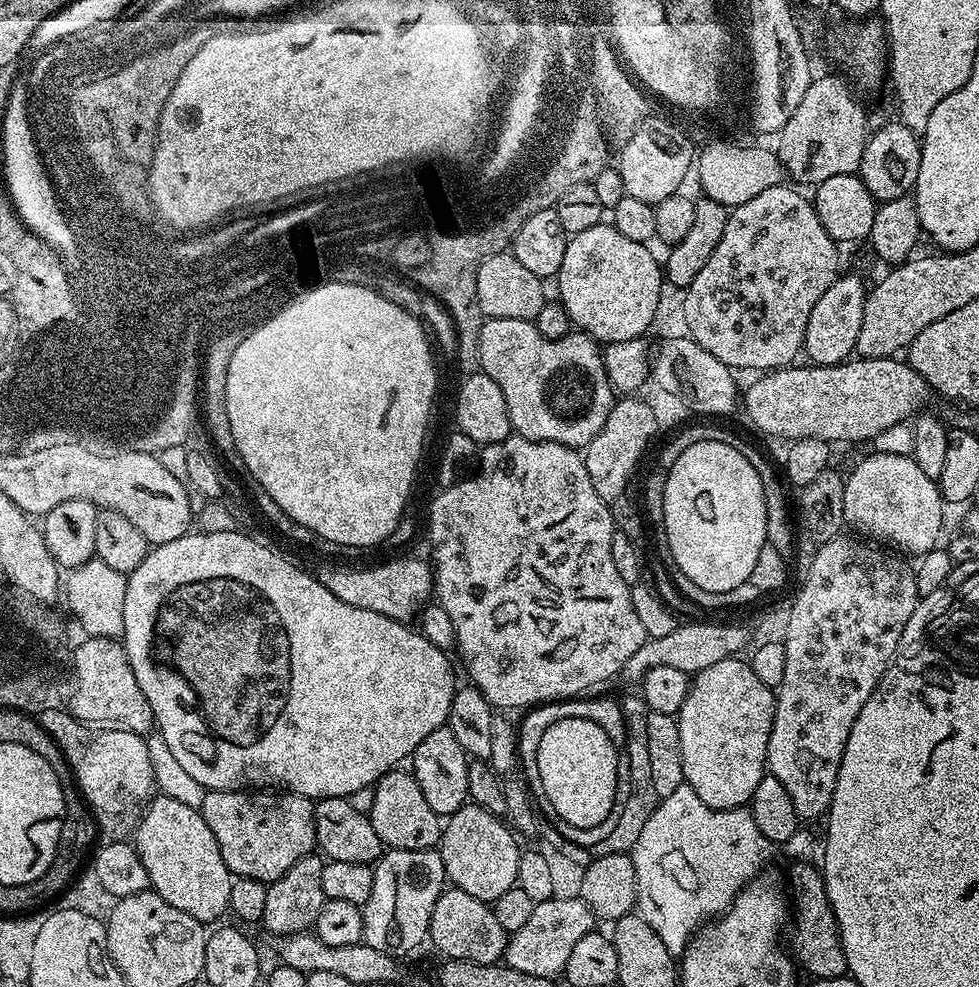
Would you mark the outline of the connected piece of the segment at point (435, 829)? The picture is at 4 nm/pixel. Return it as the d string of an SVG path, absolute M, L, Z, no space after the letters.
M393 770L383 776L372 788L374 802L370 819L378 834L381 845L396 850L435 849L440 843L442 831L441 817L430 810L430 802L426 802L422 794L422 786L418 786L415 776L408 770Z

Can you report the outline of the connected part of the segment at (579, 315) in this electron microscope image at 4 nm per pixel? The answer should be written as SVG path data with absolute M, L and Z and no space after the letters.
M601 222L598 226L590 226L590 230L582 230L571 237L566 246L566 254L562 254L562 266L554 277L556 288L560 291L558 302L570 314L573 325L579 331L589 335L601 345L627 340L639 340L644 331L656 320L656 311L660 308L660 295L666 289L666 281L661 261L656 260L653 249L647 244L633 242L618 234L611 223Z

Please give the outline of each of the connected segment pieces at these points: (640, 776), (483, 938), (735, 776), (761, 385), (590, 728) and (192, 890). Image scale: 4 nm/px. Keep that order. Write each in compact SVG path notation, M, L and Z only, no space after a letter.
M634 692L623 699L621 698L620 705L623 710L624 720L627 723L624 754L626 757L626 772L628 768L628 780L630 784L625 789L624 793L627 796L626 803L621 817L619 817L619 821L615 825L615 829L611 831L605 840L590 848L591 855L594 858L609 857L610 854L622 853L627 855L631 853L633 846L637 844L643 827L646 826L647 819L650 818L650 814L654 812L660 801L657 791L654 790L653 779L650 778L650 754L647 753L646 739L648 708L645 705L643 697Z
M445 887L437 904L433 906L427 939L450 960L469 960L475 964L495 964L505 955L509 933L502 930L491 907L478 898L470 898L466 890Z
M729 658L706 666L706 670L691 677L686 702L682 702L678 713L678 734L682 742L682 770L684 783L689 784L706 802L706 806L726 810L743 808L751 801L758 782L766 775L768 767L768 743L770 730L774 722L776 694L754 675L751 663L740 661L740 658Z
M887 356L886 358L849 358L842 364L825 364L823 366L807 366L808 368L796 368L797 366L789 366L786 368L778 368L775 370L765 371L748 389L742 392L742 412L752 419L752 424L760 432L765 432L768 436L781 436L784 442L801 440L802 438L818 438L819 440L827 440L835 442L841 440L844 444L860 444L863 440L868 442L875 441L878 434L882 434L882 430L890 430L890 426L898 426L899 424L911 421L925 407L924 404L930 397L930 389L926 381L922 378L922 374L918 374L903 359Z
M562 718L548 736L542 737L534 763L540 775L540 788L559 823L590 828L606 820L618 793L616 771L622 768L621 757L619 760L616 756L619 755L614 742L601 727L585 718Z
M157 795L140 817L134 843L146 874L150 874L151 891L166 898L170 906L178 906L182 914L190 914L190 918L205 926L228 912L234 875L223 861L219 844L200 810L174 802L169 796Z

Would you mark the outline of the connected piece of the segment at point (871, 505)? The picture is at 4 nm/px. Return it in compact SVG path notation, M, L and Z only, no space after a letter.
M875 450L869 452L865 460L857 462L852 473L847 473L844 481L845 525L853 524L861 532L856 531L861 537L891 546L900 554L913 552L913 557L919 558L937 547L939 540L936 539L944 528L946 501L940 495L939 483L926 478L911 456Z

